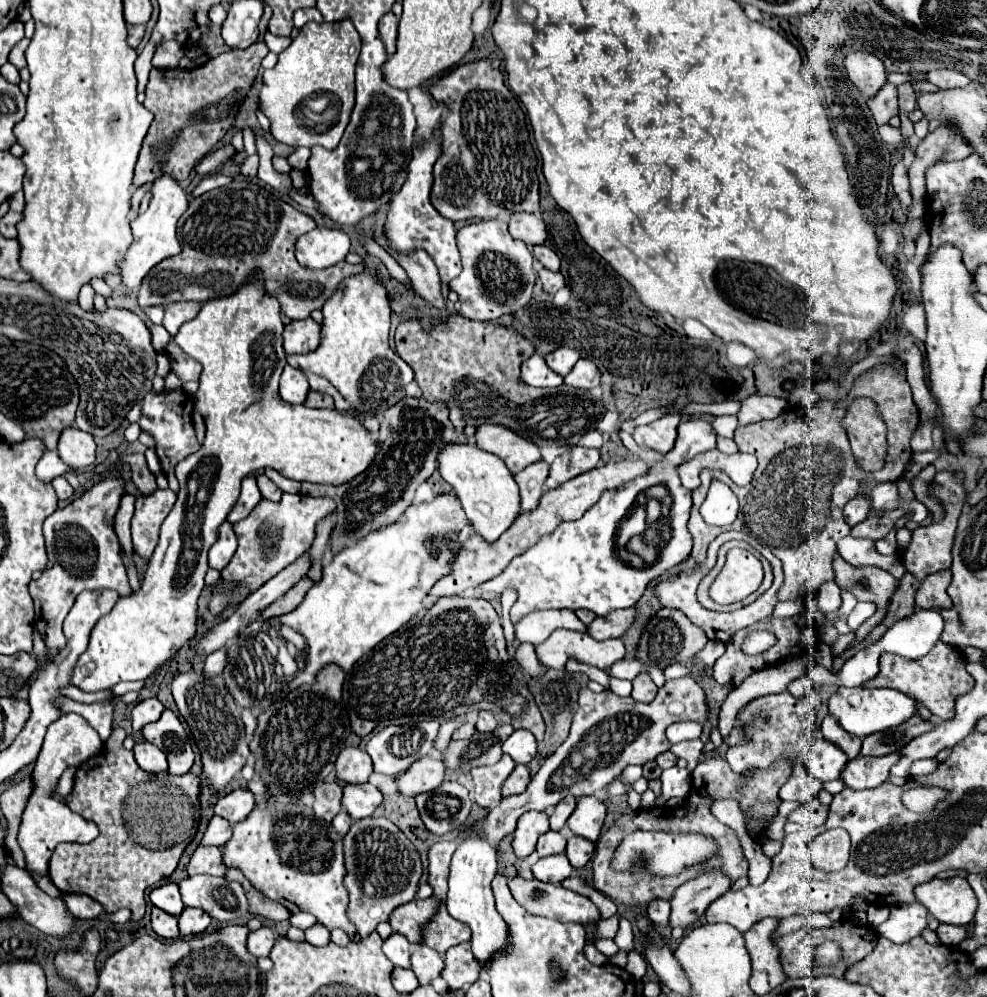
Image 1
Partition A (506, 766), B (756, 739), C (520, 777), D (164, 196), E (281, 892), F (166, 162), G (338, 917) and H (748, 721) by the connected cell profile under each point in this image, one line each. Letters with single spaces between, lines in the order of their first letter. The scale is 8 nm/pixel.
A
B H
C
D
E G
F

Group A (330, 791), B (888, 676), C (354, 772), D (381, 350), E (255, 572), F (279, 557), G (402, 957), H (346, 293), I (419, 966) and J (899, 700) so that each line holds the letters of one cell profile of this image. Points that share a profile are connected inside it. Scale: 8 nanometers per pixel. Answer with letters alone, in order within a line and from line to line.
A
B
C
D H
E F
G
I
J

